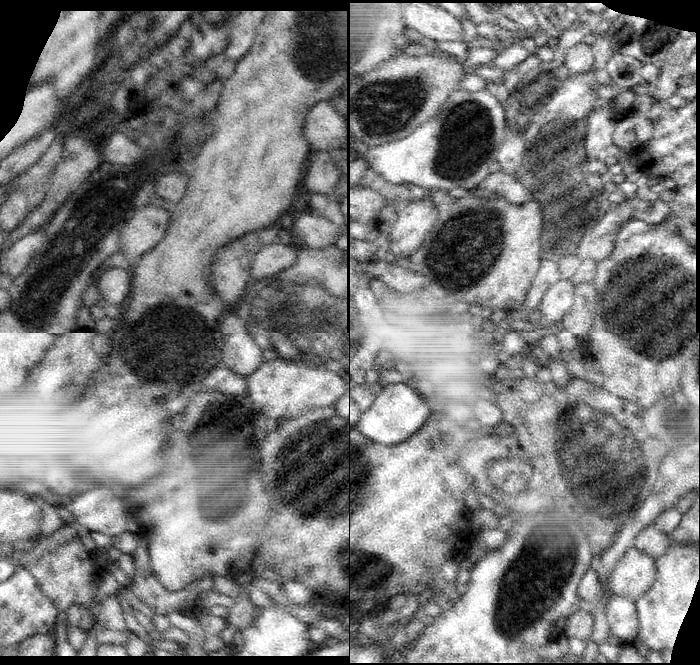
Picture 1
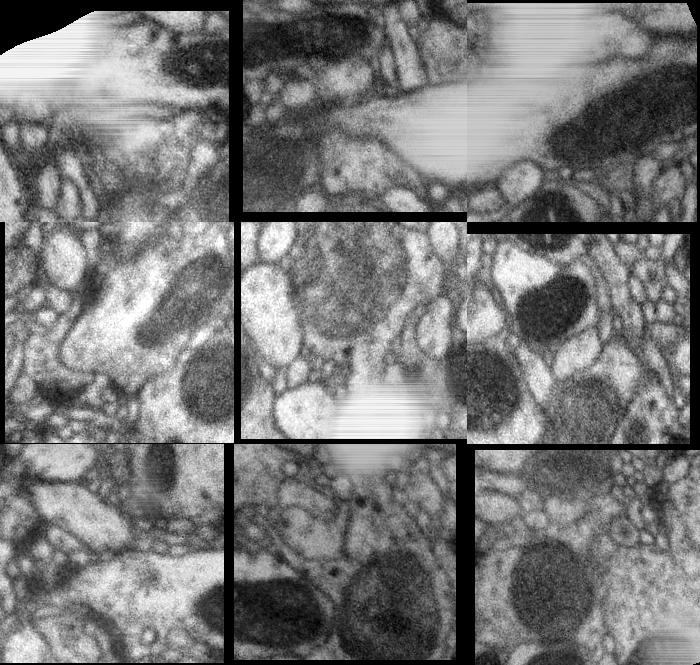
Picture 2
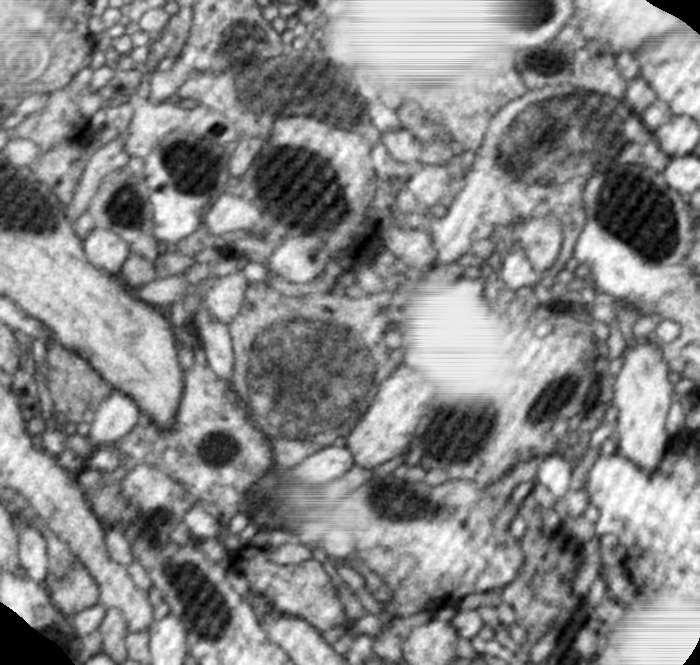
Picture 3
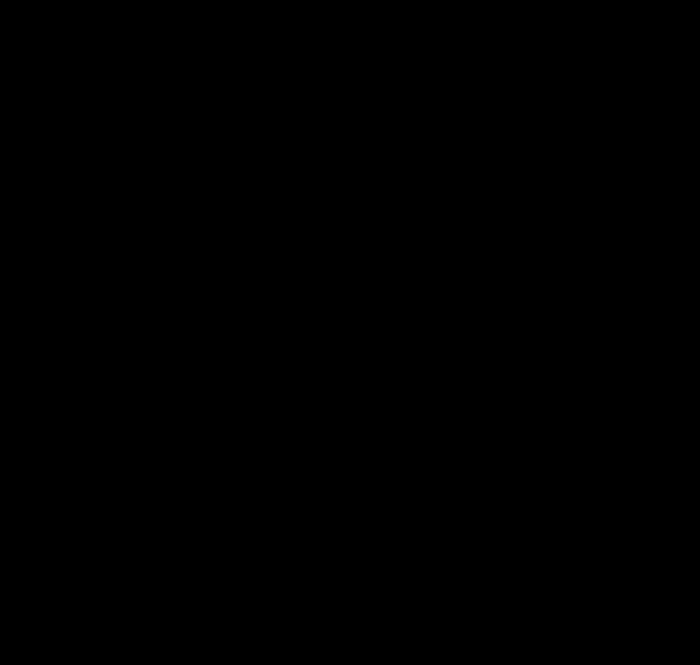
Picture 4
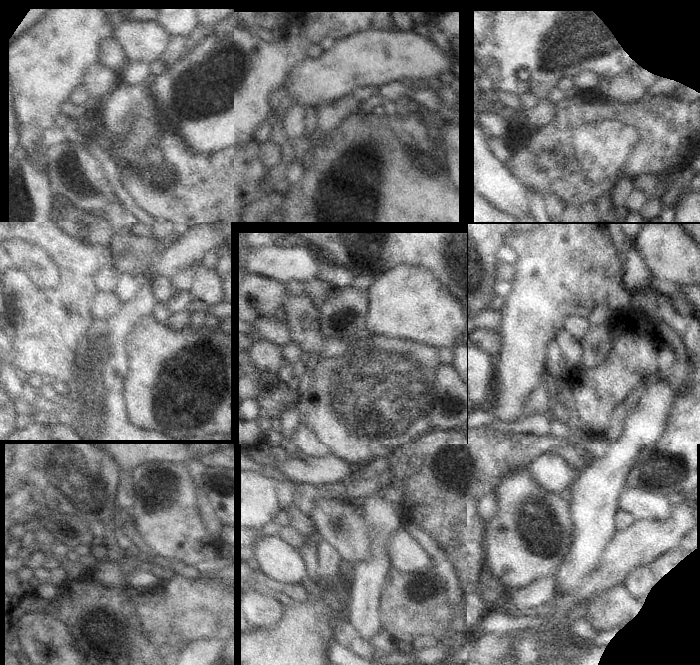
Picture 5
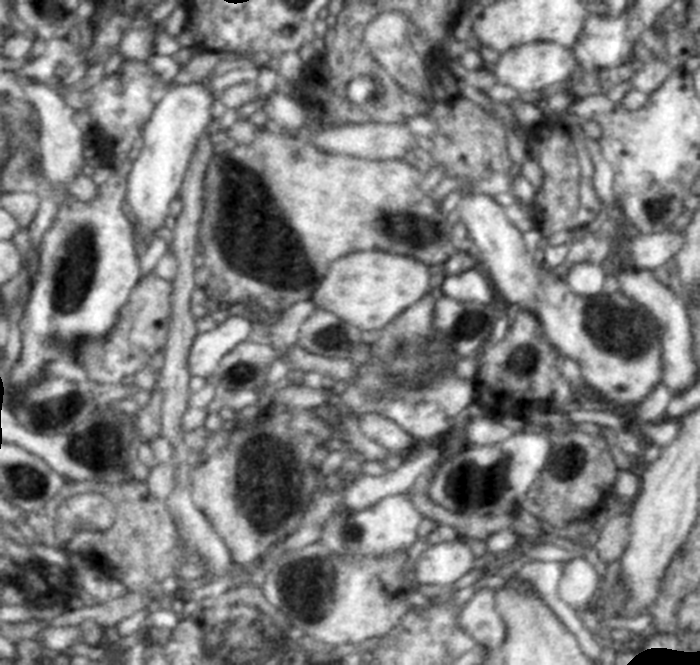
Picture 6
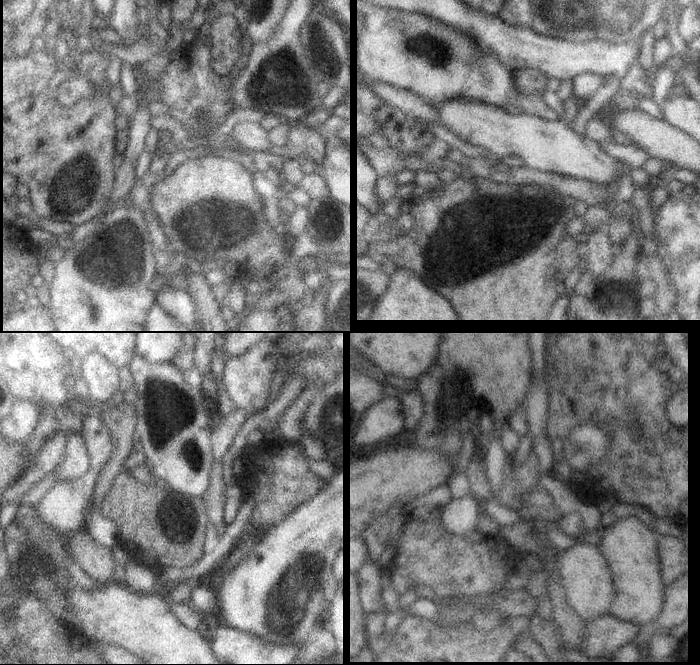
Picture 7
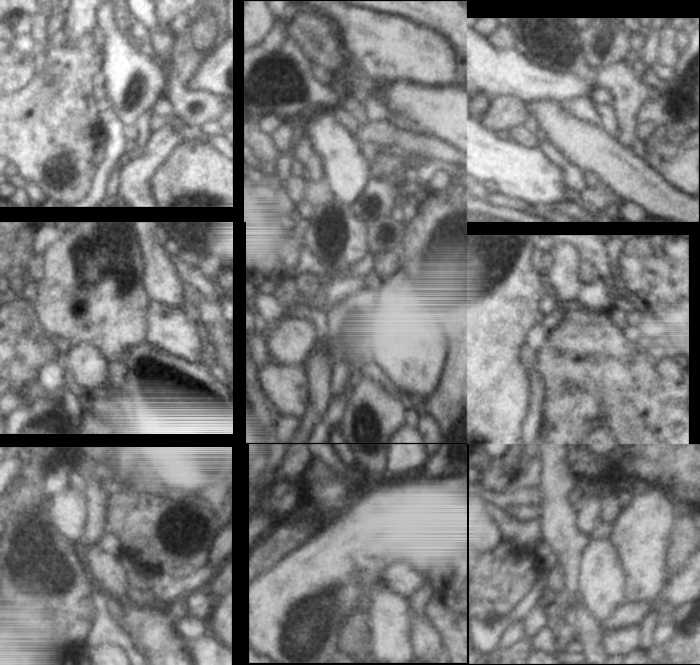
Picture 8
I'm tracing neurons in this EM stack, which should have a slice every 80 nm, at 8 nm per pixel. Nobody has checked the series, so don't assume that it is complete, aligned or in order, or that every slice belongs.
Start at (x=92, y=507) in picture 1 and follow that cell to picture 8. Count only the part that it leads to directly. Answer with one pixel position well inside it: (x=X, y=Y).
(x=602, y=583)

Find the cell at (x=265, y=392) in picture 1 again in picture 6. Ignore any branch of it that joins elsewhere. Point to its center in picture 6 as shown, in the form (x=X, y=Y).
(x=369, y=288)

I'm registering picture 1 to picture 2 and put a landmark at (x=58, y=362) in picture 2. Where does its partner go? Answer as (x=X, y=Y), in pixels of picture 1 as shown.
(x=172, y=586)

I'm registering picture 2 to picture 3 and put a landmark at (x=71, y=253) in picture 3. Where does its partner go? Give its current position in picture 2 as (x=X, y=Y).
(x=539, y=150)

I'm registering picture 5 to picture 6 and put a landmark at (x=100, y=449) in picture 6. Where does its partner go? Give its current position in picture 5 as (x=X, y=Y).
(x=82, y=234)

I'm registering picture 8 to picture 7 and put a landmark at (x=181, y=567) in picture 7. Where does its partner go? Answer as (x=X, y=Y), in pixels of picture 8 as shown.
(x=186, y=578)

